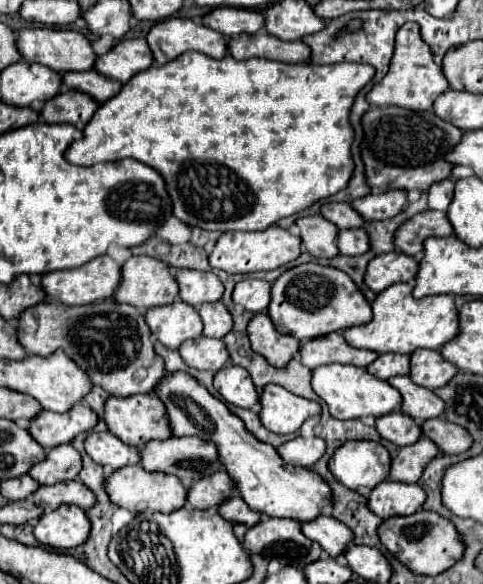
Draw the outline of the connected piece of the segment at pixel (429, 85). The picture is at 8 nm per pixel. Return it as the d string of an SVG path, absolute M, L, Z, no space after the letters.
M406 22L396 32L396 44L394 44L394 56L390 60L388 74L372 86L372 90L366 94L366 102L372 106L400 106L410 110L428 110L432 108L432 102L438 94L442 94L448 88L448 80L442 74L442 68L434 64L430 48L426 48L426 42L420 38L420 28L414 22Z

